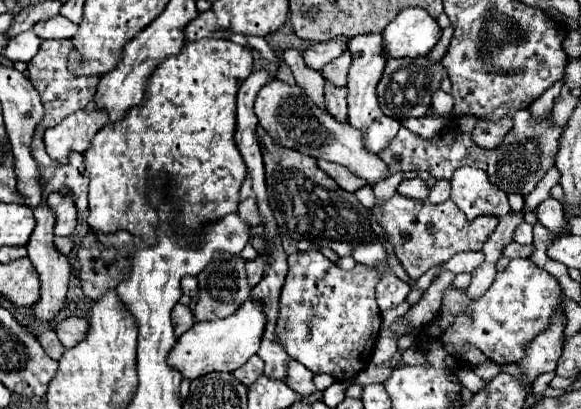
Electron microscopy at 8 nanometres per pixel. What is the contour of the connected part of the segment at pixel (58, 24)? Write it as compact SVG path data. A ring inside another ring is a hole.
M53 17L51 21L41 21L39 25L33 27L33 31L41 37L41 39L71 39L77 33L77 25L73 25L69 19L65 17Z

